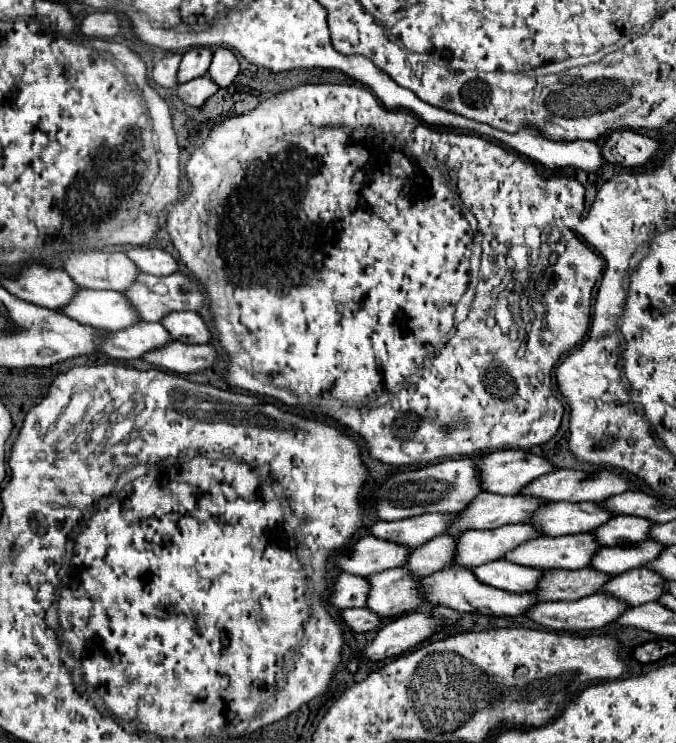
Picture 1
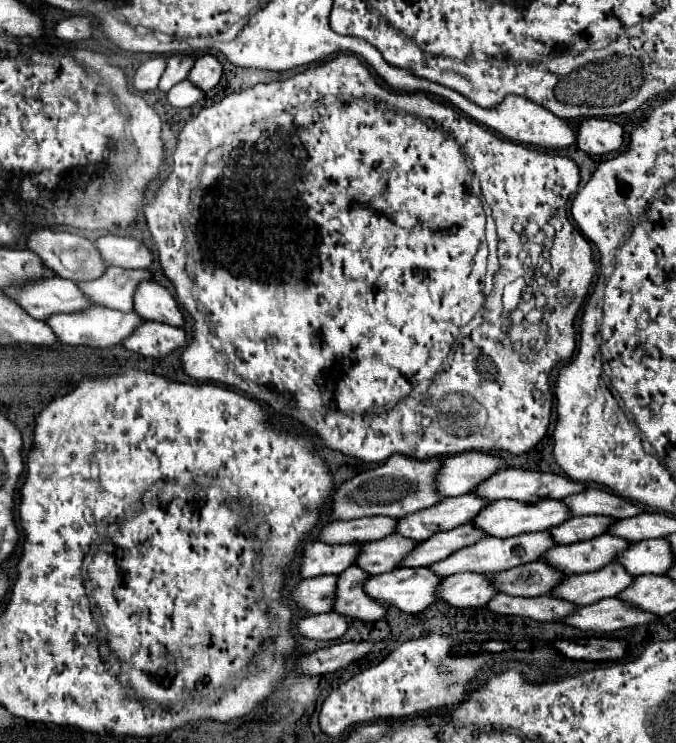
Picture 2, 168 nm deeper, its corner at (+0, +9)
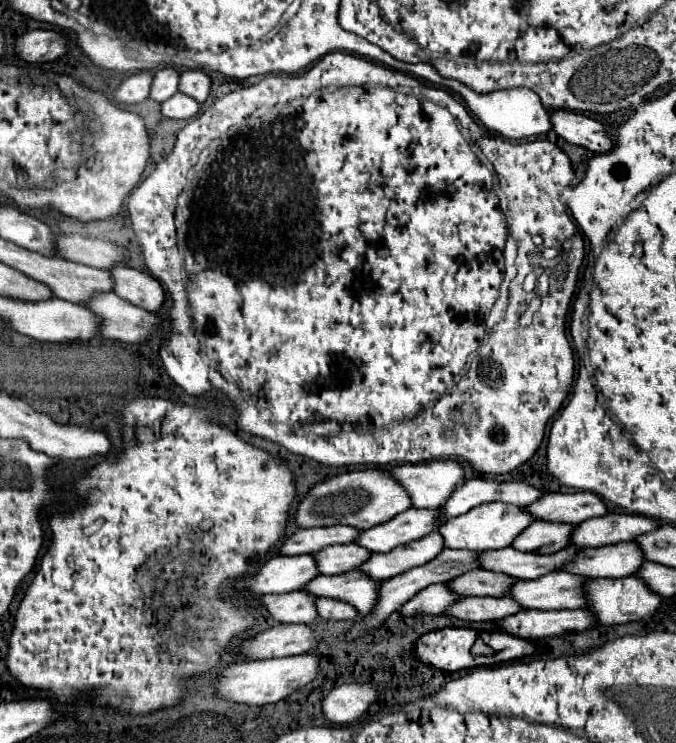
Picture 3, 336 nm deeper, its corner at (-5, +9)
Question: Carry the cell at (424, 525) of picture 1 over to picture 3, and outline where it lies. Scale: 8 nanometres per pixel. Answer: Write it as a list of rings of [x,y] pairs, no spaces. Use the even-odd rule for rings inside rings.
[[[335,525],[335,527],[317,527],[317,529],[299,529],[291,537],[285,539],[285,543],[279,547],[277,555],[309,555],[315,551],[321,551],[329,545],[337,543],[349,543],[349,541],[337,541],[343,537],[357,535],[359,529],[345,527],[345,525]]]

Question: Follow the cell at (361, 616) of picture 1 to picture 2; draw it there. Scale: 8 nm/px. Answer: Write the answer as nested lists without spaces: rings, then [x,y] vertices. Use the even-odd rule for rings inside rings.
[[[328,611],[328,613],[320,613],[320,615],[308,615],[308,617],[298,621],[296,629],[298,629],[298,635],[304,639],[334,641],[346,633],[348,617],[338,615],[336,611]]]

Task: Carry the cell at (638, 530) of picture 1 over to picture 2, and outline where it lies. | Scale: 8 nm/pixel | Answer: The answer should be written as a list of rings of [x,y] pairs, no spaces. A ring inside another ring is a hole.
[[[588,515],[588,517],[572,517],[564,521],[560,527],[550,529],[552,537],[556,537],[558,545],[568,545],[568,543],[578,543],[578,541],[588,541],[598,535],[608,533],[608,527],[614,525],[612,517],[604,515]]]

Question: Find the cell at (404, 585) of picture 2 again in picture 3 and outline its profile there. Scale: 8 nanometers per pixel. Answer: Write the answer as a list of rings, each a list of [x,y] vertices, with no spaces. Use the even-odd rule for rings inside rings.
[[[347,571],[333,577],[317,575],[301,591],[313,597],[345,601],[357,607],[361,613],[369,611],[369,607],[373,607],[373,599],[377,599],[377,583],[373,583],[373,579],[361,577],[361,571]]]

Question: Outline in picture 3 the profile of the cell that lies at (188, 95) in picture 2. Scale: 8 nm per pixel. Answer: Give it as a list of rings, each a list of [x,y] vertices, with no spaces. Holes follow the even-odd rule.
[[[175,93],[171,99],[161,103],[161,113],[167,119],[189,119],[199,113],[199,105],[197,105],[197,101],[189,99],[187,95]]]

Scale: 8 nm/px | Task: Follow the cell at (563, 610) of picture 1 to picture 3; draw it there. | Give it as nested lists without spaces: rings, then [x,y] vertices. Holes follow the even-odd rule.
[[[469,597],[455,601],[443,615],[461,621],[499,621],[513,615],[517,609],[521,611],[509,597]]]

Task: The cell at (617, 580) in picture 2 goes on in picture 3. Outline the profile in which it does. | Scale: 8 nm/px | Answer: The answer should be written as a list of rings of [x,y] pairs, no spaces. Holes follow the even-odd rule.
[[[553,571],[535,581],[515,581],[507,597],[523,609],[577,609],[581,607],[581,593],[577,593],[577,585],[585,581],[587,579],[577,579],[577,575]]]

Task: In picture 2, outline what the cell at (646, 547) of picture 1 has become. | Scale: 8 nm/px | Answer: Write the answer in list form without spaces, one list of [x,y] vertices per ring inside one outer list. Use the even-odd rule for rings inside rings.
[[[600,535],[596,539],[578,541],[572,545],[556,545],[542,561],[558,567],[566,575],[600,571],[602,567],[614,563],[632,543],[628,539],[620,539],[616,535]]]

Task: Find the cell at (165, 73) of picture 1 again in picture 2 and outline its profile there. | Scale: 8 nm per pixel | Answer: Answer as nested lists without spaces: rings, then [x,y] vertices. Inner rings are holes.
[[[152,57],[146,63],[140,65],[140,69],[134,75],[134,89],[136,91],[148,91],[148,89],[156,89],[160,75],[166,69],[166,59],[164,57]]]

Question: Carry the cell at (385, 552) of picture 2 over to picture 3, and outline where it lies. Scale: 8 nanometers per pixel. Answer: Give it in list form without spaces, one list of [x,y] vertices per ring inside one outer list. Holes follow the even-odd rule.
[[[345,543],[325,547],[313,553],[313,559],[321,575],[339,575],[341,571],[357,569],[357,563],[369,559],[369,553],[361,551],[361,547],[357,547],[355,543]]]

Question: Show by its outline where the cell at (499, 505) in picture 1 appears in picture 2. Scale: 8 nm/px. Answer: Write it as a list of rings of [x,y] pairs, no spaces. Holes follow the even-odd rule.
[[[476,493],[448,497],[448,499],[440,501],[436,507],[428,507],[424,511],[414,513],[414,515],[402,517],[396,527],[396,533],[416,539],[416,541],[426,541],[434,533],[438,533],[436,529],[448,531],[448,529],[468,523],[482,509],[486,509],[490,503],[492,503],[490,499],[482,499]]]

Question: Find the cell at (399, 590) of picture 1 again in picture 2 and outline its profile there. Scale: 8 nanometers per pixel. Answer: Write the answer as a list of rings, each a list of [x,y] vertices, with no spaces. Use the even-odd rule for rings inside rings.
[[[356,565],[340,573],[336,589],[336,607],[334,607],[336,613],[362,621],[380,621],[386,615],[388,605],[380,603],[378,599],[366,593],[364,589],[366,581],[368,581],[368,571],[362,571],[362,567]]]

